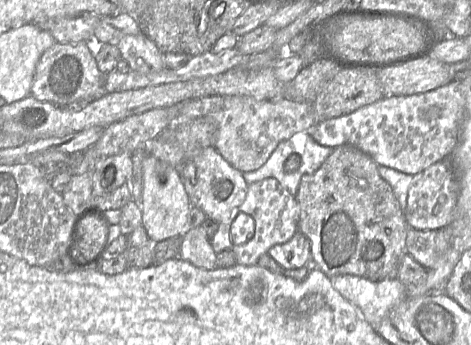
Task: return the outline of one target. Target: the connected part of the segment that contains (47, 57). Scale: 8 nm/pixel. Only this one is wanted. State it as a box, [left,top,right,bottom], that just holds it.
[30,41,107,106]

